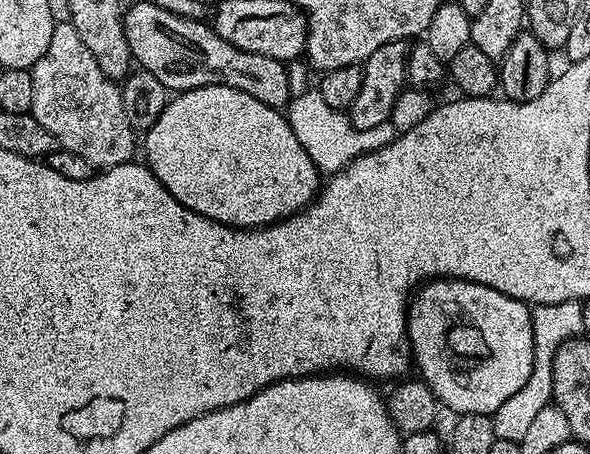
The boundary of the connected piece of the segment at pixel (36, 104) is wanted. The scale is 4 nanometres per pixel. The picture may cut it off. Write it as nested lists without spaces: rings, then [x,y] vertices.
[[[69,22],[55,23],[48,48],[30,68],[32,74],[32,106],[30,112],[56,138],[63,152],[80,154],[95,169],[105,170],[135,159],[136,131],[124,112],[121,87],[109,80],[96,66],[92,50],[84,46],[80,34]]]

